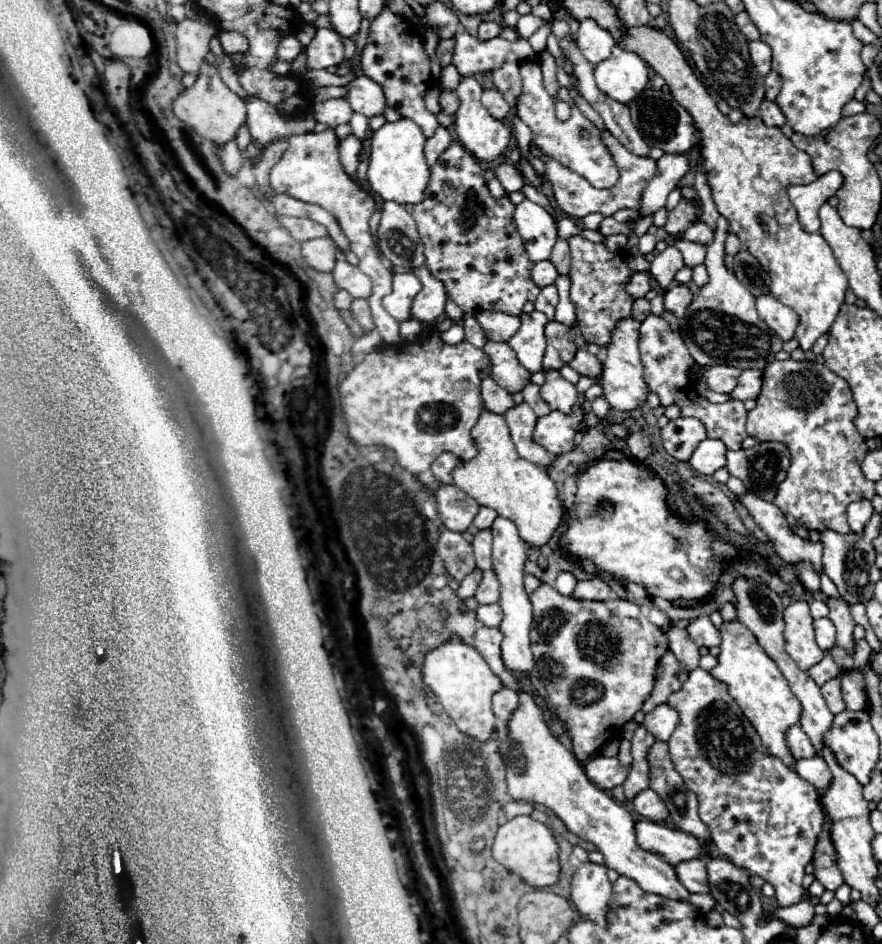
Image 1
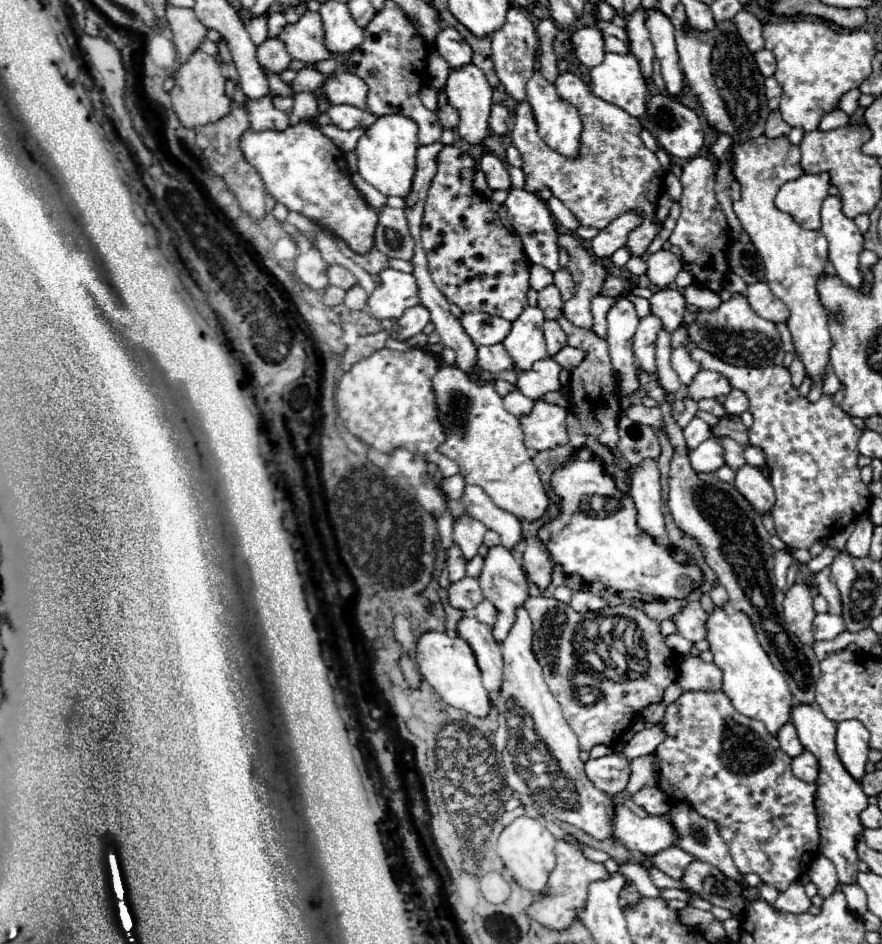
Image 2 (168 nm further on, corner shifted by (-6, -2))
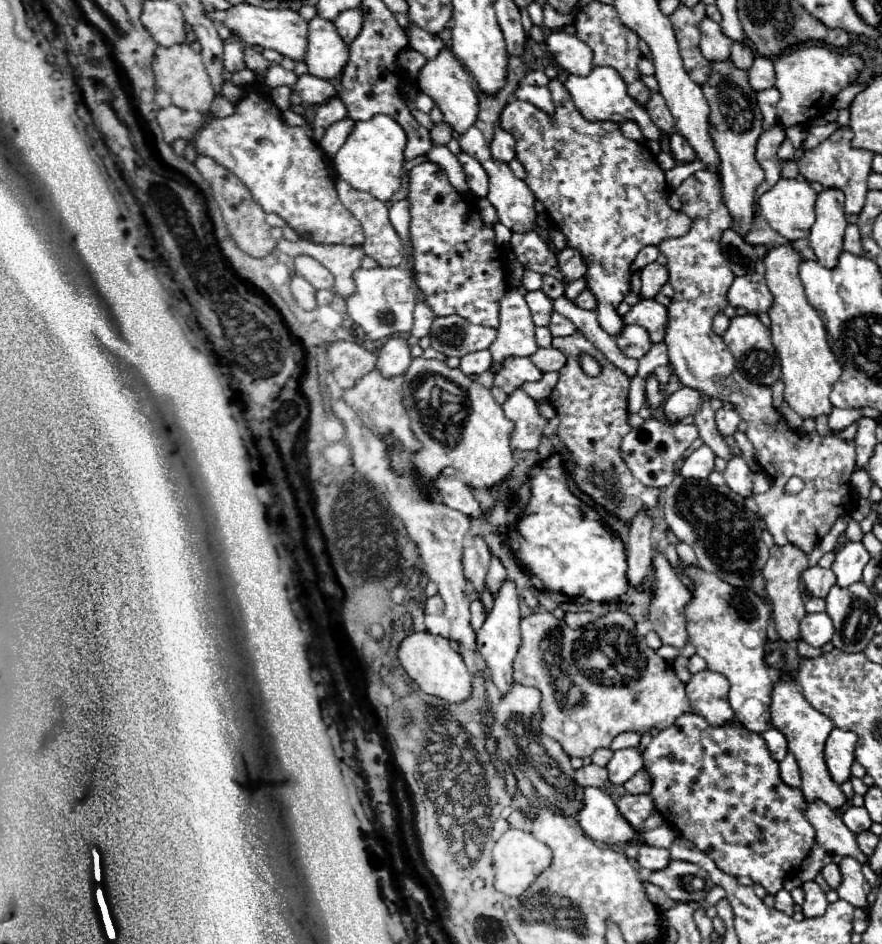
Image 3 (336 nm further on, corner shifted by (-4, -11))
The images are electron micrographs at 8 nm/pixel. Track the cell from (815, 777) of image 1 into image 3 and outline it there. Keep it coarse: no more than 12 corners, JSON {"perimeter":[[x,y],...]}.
{"perimeter":[[791,753],[779,763],[787,785],[801,785],[801,771]]}

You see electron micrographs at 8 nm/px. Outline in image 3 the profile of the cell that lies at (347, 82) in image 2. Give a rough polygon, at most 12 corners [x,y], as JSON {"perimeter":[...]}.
{"perimeter":[[301,75],[293,89],[307,105],[337,99],[331,81]]}

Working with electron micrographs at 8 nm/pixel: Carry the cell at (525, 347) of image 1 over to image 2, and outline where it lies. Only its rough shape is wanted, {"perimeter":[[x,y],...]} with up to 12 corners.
{"perimeter":[[527,306],[513,322],[507,354],[519,370],[545,358],[543,312]]}

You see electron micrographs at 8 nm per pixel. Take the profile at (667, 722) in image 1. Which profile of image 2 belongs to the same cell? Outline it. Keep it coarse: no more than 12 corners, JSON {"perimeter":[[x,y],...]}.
{"perimeter":[[661,726],[637,732],[623,748],[631,762],[653,754],[663,740]]}

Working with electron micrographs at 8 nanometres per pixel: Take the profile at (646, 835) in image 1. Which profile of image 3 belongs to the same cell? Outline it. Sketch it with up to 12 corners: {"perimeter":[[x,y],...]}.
{"perimeter":[[585,789],[577,821],[593,841],[627,845],[639,833],[601,789]]}

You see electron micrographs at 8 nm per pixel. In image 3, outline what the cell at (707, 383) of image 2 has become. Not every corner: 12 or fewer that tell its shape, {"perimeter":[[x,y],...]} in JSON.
{"perimeter":[[681,387],[665,401],[665,417],[679,421],[701,409],[703,391]]}

